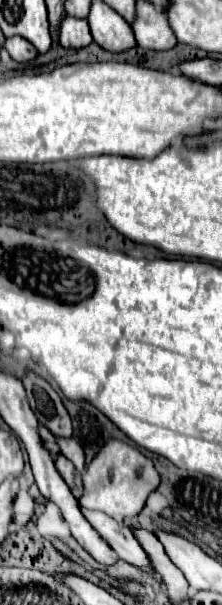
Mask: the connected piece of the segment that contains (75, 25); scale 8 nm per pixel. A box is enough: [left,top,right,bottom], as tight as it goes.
[58,16,92,48]

